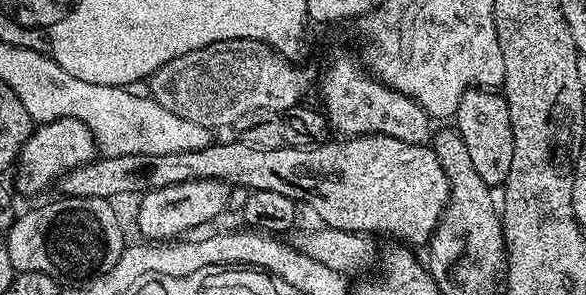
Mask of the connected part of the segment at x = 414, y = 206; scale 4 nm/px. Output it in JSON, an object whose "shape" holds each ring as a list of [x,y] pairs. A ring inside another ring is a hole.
{"shape":[[[386,134],[334,140],[315,144],[313,148],[285,146],[258,150],[229,138],[225,144],[213,142],[205,148],[174,154],[100,156],[60,177],[58,188],[66,196],[112,200],[131,192],[153,192],[178,182],[221,180],[254,192],[275,190],[301,205],[309,204],[318,215],[328,219],[325,221],[329,228],[365,234],[389,232],[405,245],[427,245],[448,205],[446,174],[432,147],[402,142]]]}

